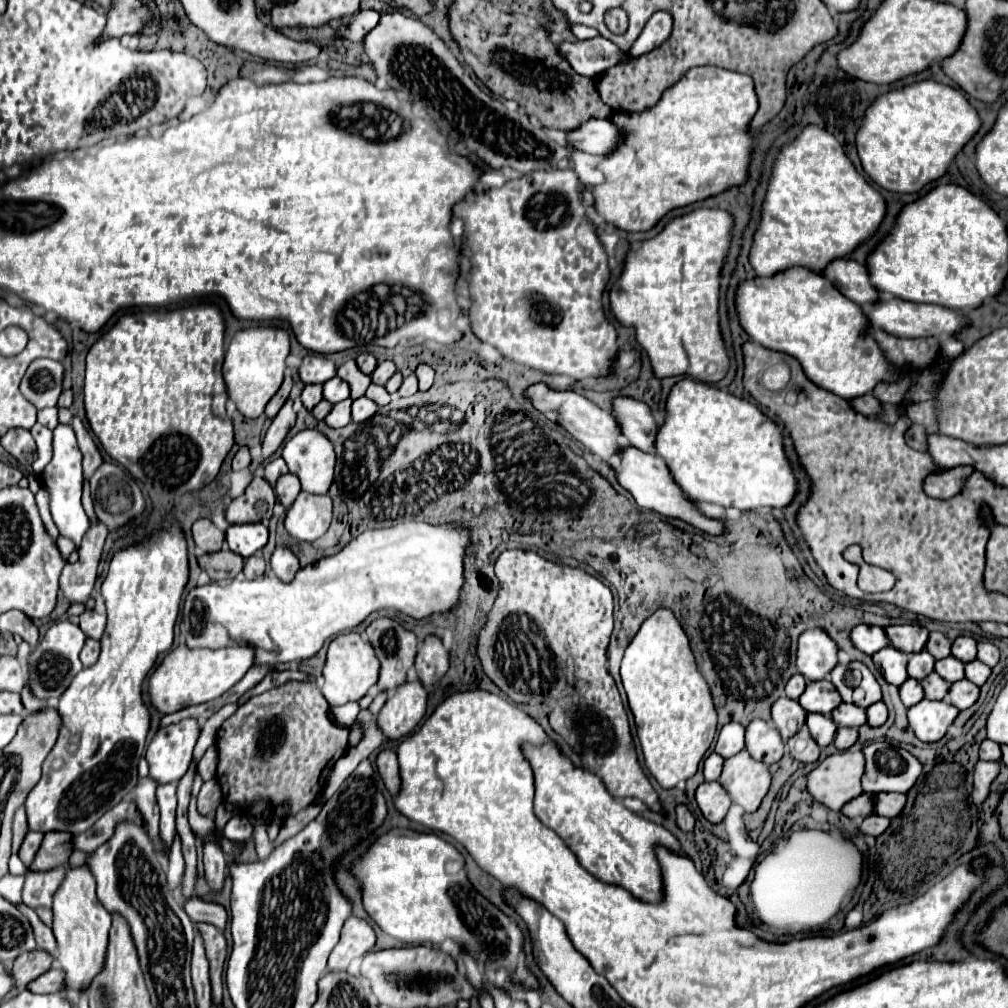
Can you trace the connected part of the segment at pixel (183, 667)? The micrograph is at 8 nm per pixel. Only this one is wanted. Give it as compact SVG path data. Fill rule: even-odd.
M179 646L171 650L161 666L149 676L149 694L153 706L161 714L171 714L181 708L193 706L193 704L203 704L209 700L219 698L225 694L231 686L235 686L245 672L253 666L255 662L255 648L253 646L229 646L229 648L187 648Z

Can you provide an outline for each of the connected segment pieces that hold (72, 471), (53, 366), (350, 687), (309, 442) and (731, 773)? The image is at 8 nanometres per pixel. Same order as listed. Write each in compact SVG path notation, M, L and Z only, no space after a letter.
M59 424L53 430L53 460L45 468L41 482L51 492L51 514L53 514L53 520L55 520L59 532L63 536L71 538L77 546L81 544L81 538L85 536L85 530L89 528L89 518L81 506L81 484L83 484L81 460L83 460L83 454L77 446L77 438L75 438L71 424Z
M41 358L41 360L35 360L27 368L27 372L19 384L19 390L29 402L33 402L37 406L37 410L41 410L41 408L57 404L59 394L63 390L61 382L63 382L61 362Z
M347 632L347 634L339 634L331 644L329 644L329 652L327 652L327 662L323 668L323 678L325 684L321 688L323 696L327 698L327 702L331 706L339 706L351 700L361 700L371 686L377 684L379 680L379 660L375 656L375 650L371 646L371 642L367 642L361 634L357 632Z
M315 428L297 432L283 444L283 460L297 474L305 492L325 494L333 482L335 452L325 434Z
M741 750L725 760L719 782L731 794L731 800L741 804L745 812L755 812L769 792L771 772L767 764L753 760L747 750Z

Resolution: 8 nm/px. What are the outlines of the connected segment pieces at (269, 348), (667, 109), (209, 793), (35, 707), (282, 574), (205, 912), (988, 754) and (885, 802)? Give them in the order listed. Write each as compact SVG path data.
M251 326L235 332L229 342L225 362L223 362L223 378L227 384L229 398L237 404L237 410L247 418L257 418L263 414L267 402L275 396L283 382L285 358L289 356L291 340L289 332L279 326Z
M705 66L705 68L693 68L693 70L689 70L675 86L671 86L669 90L665 90L665 94L661 98L661 104L657 104L653 110L645 110L641 114L625 114L625 112L613 114L611 120L623 130L623 144L613 154L609 154L607 160L603 160L599 164L601 172L605 174L605 184L593 188L595 208L597 208L599 216L603 216L607 222L615 224L621 230L629 230L629 232L651 230L655 224L659 224L659 220L665 214L669 214L675 208L683 208L683 206L689 206L693 202L705 200L709 196L717 196L717 194L721 194L725 190L731 190L735 186L743 186L747 182L747 178L749 178L749 162L751 162L751 154L753 154L753 148L755 148L755 140L753 140L753 136L749 132L749 122L755 116L757 108L759 108L759 100L757 100L755 82L753 82L751 76L739 74L739 72L729 72L729 70L717 68L717 66Z
M215 778L209 780L209 782L205 782L203 788L201 788L201 792L199 792L199 798L197 798L197 810L199 810L199 814L203 814L203 816L213 814L221 802L223 802L223 794L221 794L219 782Z
M29 682L25 684L25 688L23 688L23 692L21 692L21 698L23 698L23 706L25 706L25 710L27 710L29 714L37 714L37 712L43 712L43 710L49 708L49 702L47 702L47 700L41 700L41 698L37 698L37 696L31 692Z
M277 546L273 556L271 556L271 568L281 580L289 582L295 578L297 570L301 566L299 566L299 558L287 546Z
M193 898L183 908L191 916L193 922L209 922L209 924L221 928L221 930L225 930L225 926L227 926L227 918L229 918L227 910L217 902L207 902L207 900Z
M985 740L985 742L981 744L979 756L981 756L981 760L999 762L999 760L1001 760L1001 746L997 746L997 742L993 742L993 740Z
M875 794L877 796L877 810L875 814L879 816L887 816L887 818L895 818L903 812L907 796L905 794Z

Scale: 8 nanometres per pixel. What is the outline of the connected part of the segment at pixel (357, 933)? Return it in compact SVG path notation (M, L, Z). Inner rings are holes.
M349 916L341 930L341 940L329 956L329 964L327 964L329 972L347 970L347 966L355 958L361 958L373 946L375 946L375 932L373 932L371 924L367 920Z

